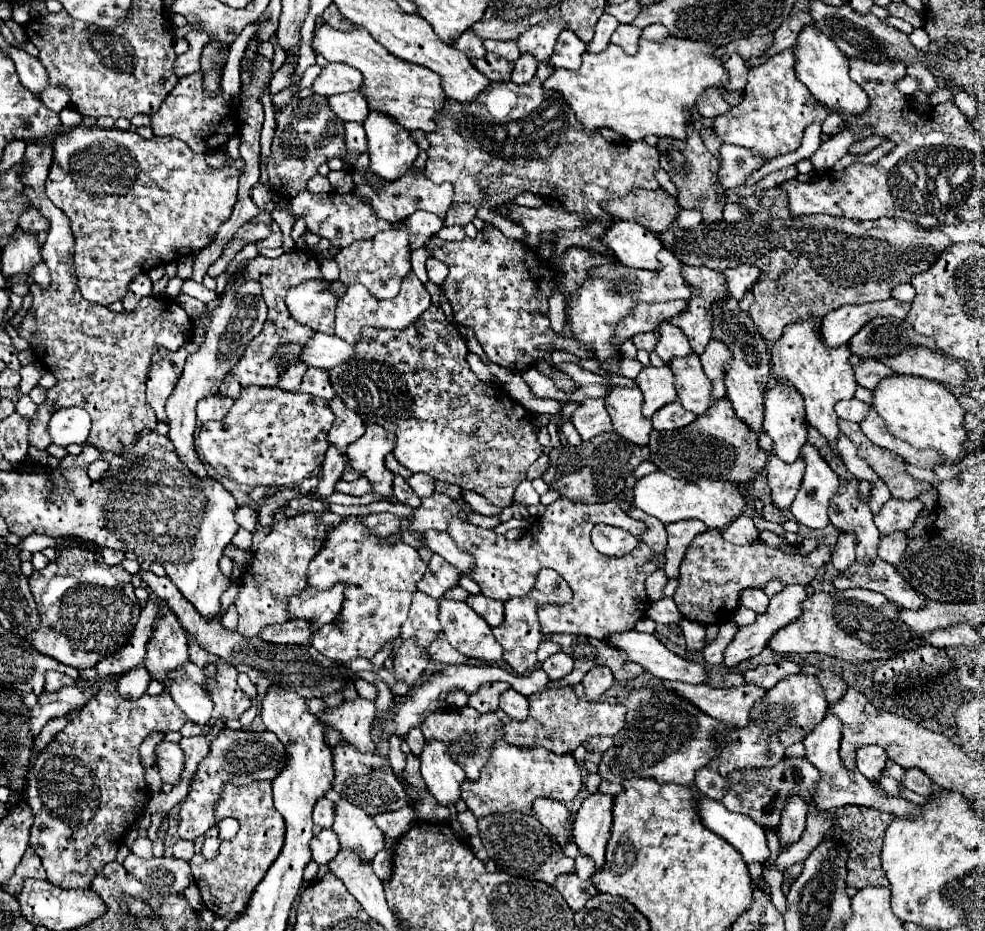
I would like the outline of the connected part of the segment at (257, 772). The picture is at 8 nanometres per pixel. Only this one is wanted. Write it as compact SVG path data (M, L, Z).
M224 728L210 746L210 754L198 764L196 778L190 786L188 796L182 802L178 818L178 834L182 840L194 841L217 824L214 820L214 802L218 800L224 782L250 784L254 780L274 780L284 762L284 750L276 734L248 732L248 730L228 730Z

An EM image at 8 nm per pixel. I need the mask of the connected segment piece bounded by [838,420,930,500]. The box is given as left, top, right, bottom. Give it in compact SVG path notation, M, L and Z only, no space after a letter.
M839 420L841 433L848 436L857 446L857 453L868 466L886 482L890 488L892 498L898 500L914 500L918 494L926 492L930 488L928 482L914 480L908 472L904 472L904 462L898 454L872 444L866 434L862 434L860 424L854 422Z

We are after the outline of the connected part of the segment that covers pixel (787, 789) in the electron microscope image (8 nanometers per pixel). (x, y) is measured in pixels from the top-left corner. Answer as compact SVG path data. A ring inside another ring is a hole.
M786 756L780 760L780 764L776 764L772 768L736 770L726 780L728 780L728 788L724 792L722 804L730 812L742 812L742 814L750 816L754 822L758 822L760 826L776 830L780 824L780 818L782 818L782 810L794 794L800 796L804 802L810 802L810 798L814 796L816 784L820 782L820 772L804 756L802 758Z

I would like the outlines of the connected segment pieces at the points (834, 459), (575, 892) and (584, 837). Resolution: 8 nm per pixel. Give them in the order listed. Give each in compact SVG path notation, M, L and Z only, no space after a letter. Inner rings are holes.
M806 424L806 428L808 428L808 440L806 442L810 442L820 452L820 456L828 462L828 466L842 480L840 488L838 488L838 498L834 498L834 510L830 510L830 520L832 520L832 524L836 528L842 528L846 532L856 534L856 562L854 562L854 566L850 566L850 570L846 570L846 574L840 574L840 576L834 578L834 586L840 588L840 590L846 590L846 588L868 588L868 590L884 594L886 598L890 598L892 602L896 602L902 608L910 608L910 610L924 608L928 598L924 594L916 592L894 566L890 566L888 562L882 562L882 558L878 558L880 532L878 532L878 528L874 524L874 514L870 510L870 498L862 498L858 494L858 484L862 480L858 480L854 474L848 472L848 468L842 464L840 454L836 454L828 446L828 442L822 438L822 434L818 434L818 430L814 430L810 424Z
M560 874L560 878L554 882L554 888L558 888L574 912L578 912L598 892L594 884L582 882L576 874Z
M600 792L588 796L576 814L572 830L580 854L592 858L598 872L604 868L604 850L612 822L612 798L614 796Z

